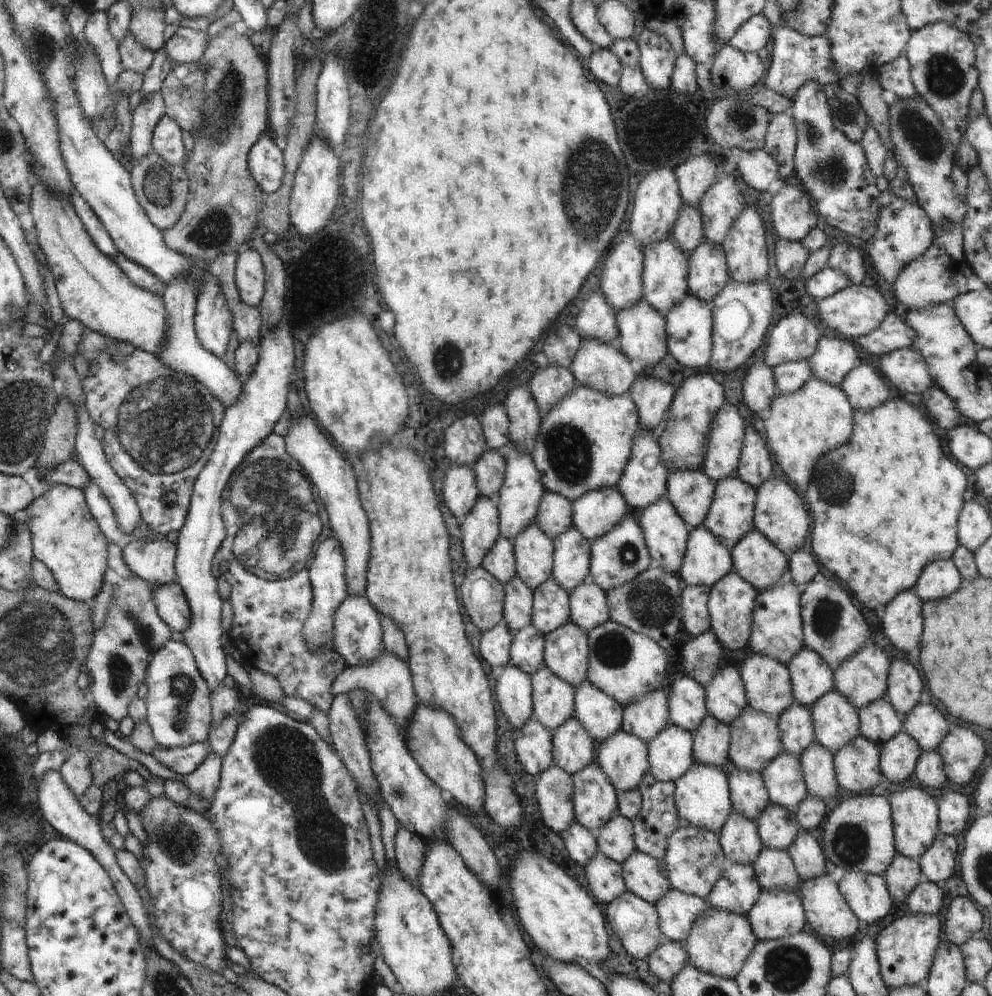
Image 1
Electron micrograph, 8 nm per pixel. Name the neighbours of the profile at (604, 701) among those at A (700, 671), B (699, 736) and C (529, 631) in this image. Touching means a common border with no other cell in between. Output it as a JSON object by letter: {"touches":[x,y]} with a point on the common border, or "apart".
{"A":"apart","B":"apart","C":"apart"}

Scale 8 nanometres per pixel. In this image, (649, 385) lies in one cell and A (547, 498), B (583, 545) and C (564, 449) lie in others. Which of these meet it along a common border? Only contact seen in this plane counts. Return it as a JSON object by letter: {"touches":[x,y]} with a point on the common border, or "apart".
{"A":"apart","B":"apart","C":{"touches":[635,409]}}

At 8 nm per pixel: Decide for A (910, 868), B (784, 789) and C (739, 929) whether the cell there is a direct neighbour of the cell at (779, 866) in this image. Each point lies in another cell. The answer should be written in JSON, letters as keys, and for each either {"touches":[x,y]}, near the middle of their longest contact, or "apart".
{"A":"apart","B":"apart","C":"apart"}

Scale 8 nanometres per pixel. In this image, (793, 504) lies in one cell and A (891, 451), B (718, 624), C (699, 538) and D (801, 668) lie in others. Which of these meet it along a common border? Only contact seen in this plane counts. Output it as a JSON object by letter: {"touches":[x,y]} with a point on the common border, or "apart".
{"A":{"touches":[804,504]},"B":"apart","C":"apart","D":"apart"}

